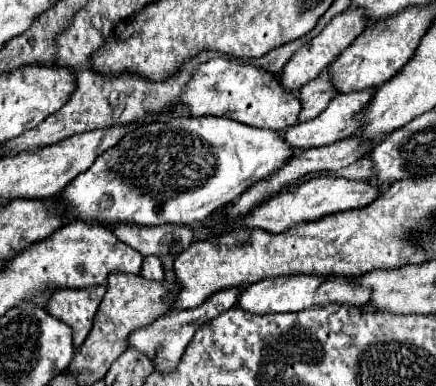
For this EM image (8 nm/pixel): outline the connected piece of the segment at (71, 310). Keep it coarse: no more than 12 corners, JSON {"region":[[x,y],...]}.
{"region":[[106,285],[56,289],[48,313],[68,323],[74,347],[92,329]]}

